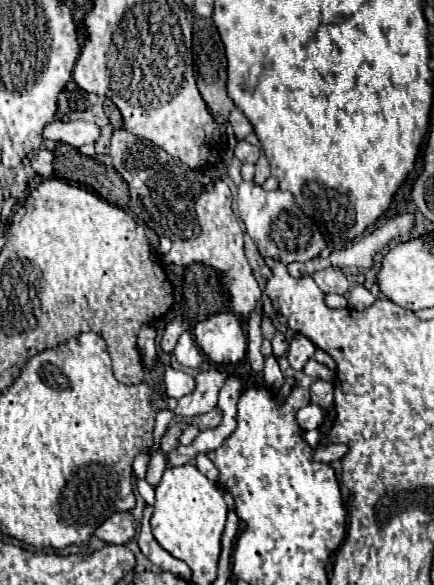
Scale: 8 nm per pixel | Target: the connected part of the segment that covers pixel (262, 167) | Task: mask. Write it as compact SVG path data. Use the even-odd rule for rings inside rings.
M262 153L260 161L256 163L256 175L254 175L254 179L252 179L252 181L254 181L256 185L262 185L268 177L270 177L270 165L268 165L268 161L266 161L264 153Z

